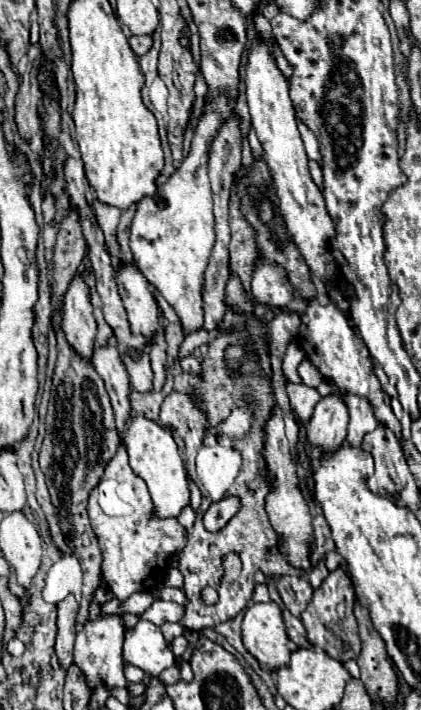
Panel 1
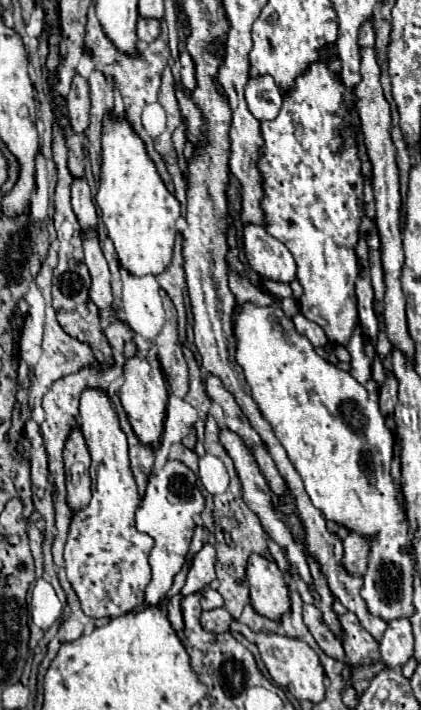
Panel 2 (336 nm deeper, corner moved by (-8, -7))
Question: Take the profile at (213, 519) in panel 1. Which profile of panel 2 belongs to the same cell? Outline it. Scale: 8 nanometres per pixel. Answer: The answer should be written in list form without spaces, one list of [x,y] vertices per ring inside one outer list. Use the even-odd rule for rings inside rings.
[[[205,587],[205,589],[203,589],[201,607],[203,607],[205,611],[209,611],[209,609],[217,609],[217,607],[223,607],[223,597],[221,597],[217,591],[213,591],[211,587]]]

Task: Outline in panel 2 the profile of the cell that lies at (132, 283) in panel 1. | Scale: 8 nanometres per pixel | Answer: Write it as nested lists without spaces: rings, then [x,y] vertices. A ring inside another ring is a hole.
[[[147,357],[127,359],[125,383],[119,393],[121,393],[121,405],[129,417],[129,423],[133,427],[133,433],[137,435],[137,439],[141,443],[157,449],[161,445],[163,421],[165,421],[165,411],[167,411],[167,381],[161,373],[161,367],[157,363],[149,363]]]

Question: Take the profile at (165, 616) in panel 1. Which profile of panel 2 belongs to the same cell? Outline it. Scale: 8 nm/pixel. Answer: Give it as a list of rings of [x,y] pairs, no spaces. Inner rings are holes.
[[[223,607],[213,611],[203,611],[201,625],[205,631],[211,631],[211,633],[227,633],[231,625],[231,615]]]

